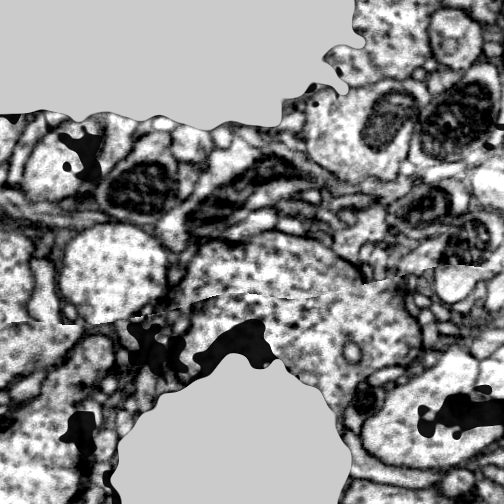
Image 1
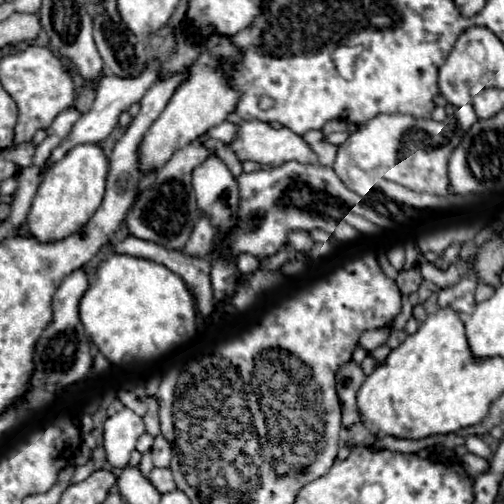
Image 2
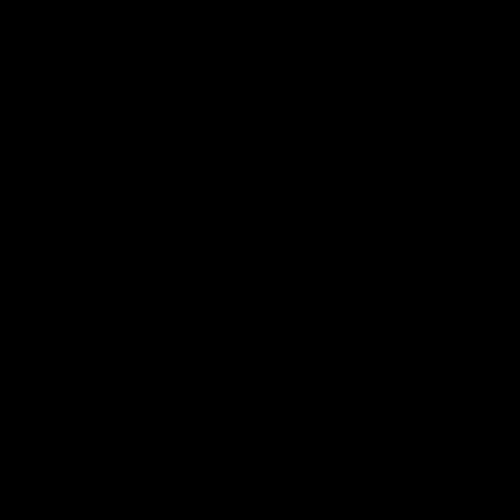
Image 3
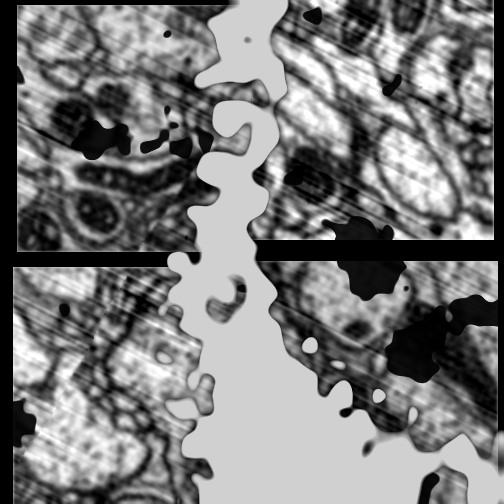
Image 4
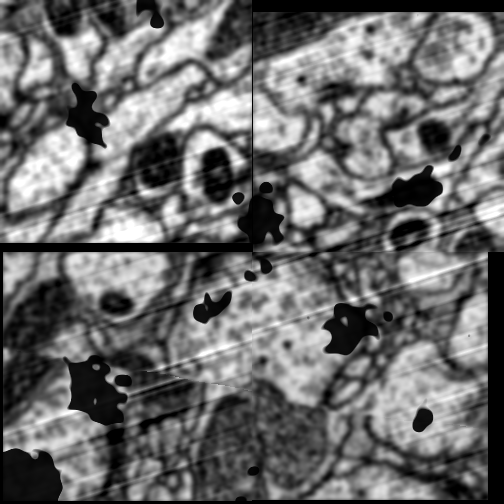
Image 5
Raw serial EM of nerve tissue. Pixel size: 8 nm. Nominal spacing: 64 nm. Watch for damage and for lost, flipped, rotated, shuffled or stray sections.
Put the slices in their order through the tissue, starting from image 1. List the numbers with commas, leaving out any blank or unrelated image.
1, 2, 4, 5

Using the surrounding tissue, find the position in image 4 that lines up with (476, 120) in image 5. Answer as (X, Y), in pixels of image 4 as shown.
(35, 104)

